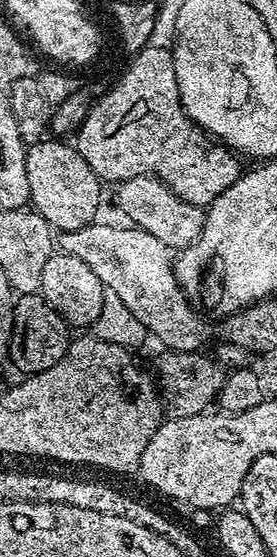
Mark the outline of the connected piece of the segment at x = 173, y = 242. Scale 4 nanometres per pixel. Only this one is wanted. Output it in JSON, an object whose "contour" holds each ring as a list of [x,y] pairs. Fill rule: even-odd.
{"contour":[[[154,175],[133,177],[116,187],[115,202],[122,214],[136,229],[156,236],[170,250],[180,250],[196,241],[206,213],[198,206],[189,205],[176,196],[162,181]]]}

